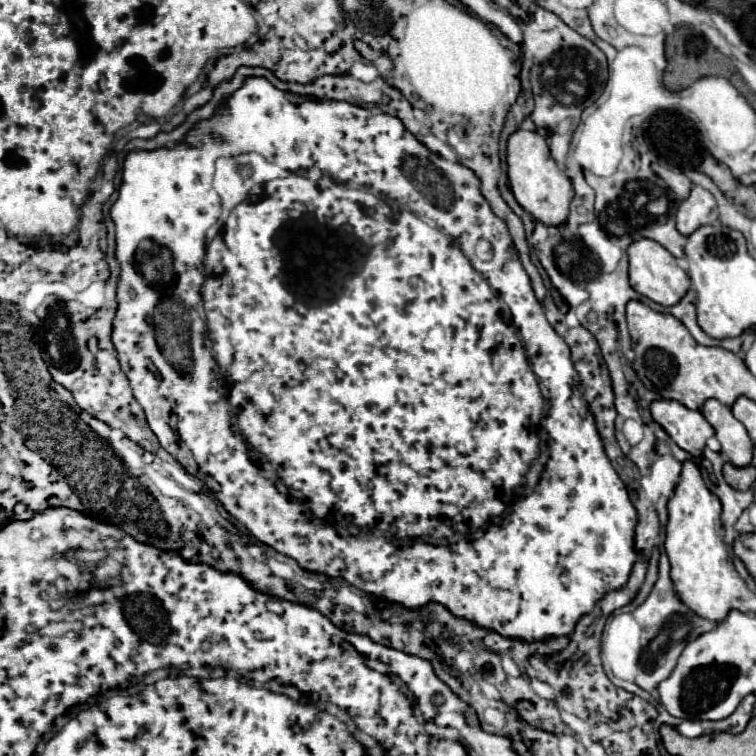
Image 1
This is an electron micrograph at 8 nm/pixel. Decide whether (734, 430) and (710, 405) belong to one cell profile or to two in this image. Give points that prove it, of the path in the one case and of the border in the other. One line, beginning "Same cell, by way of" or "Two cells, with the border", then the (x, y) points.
Same cell, by way of (726, 417)

